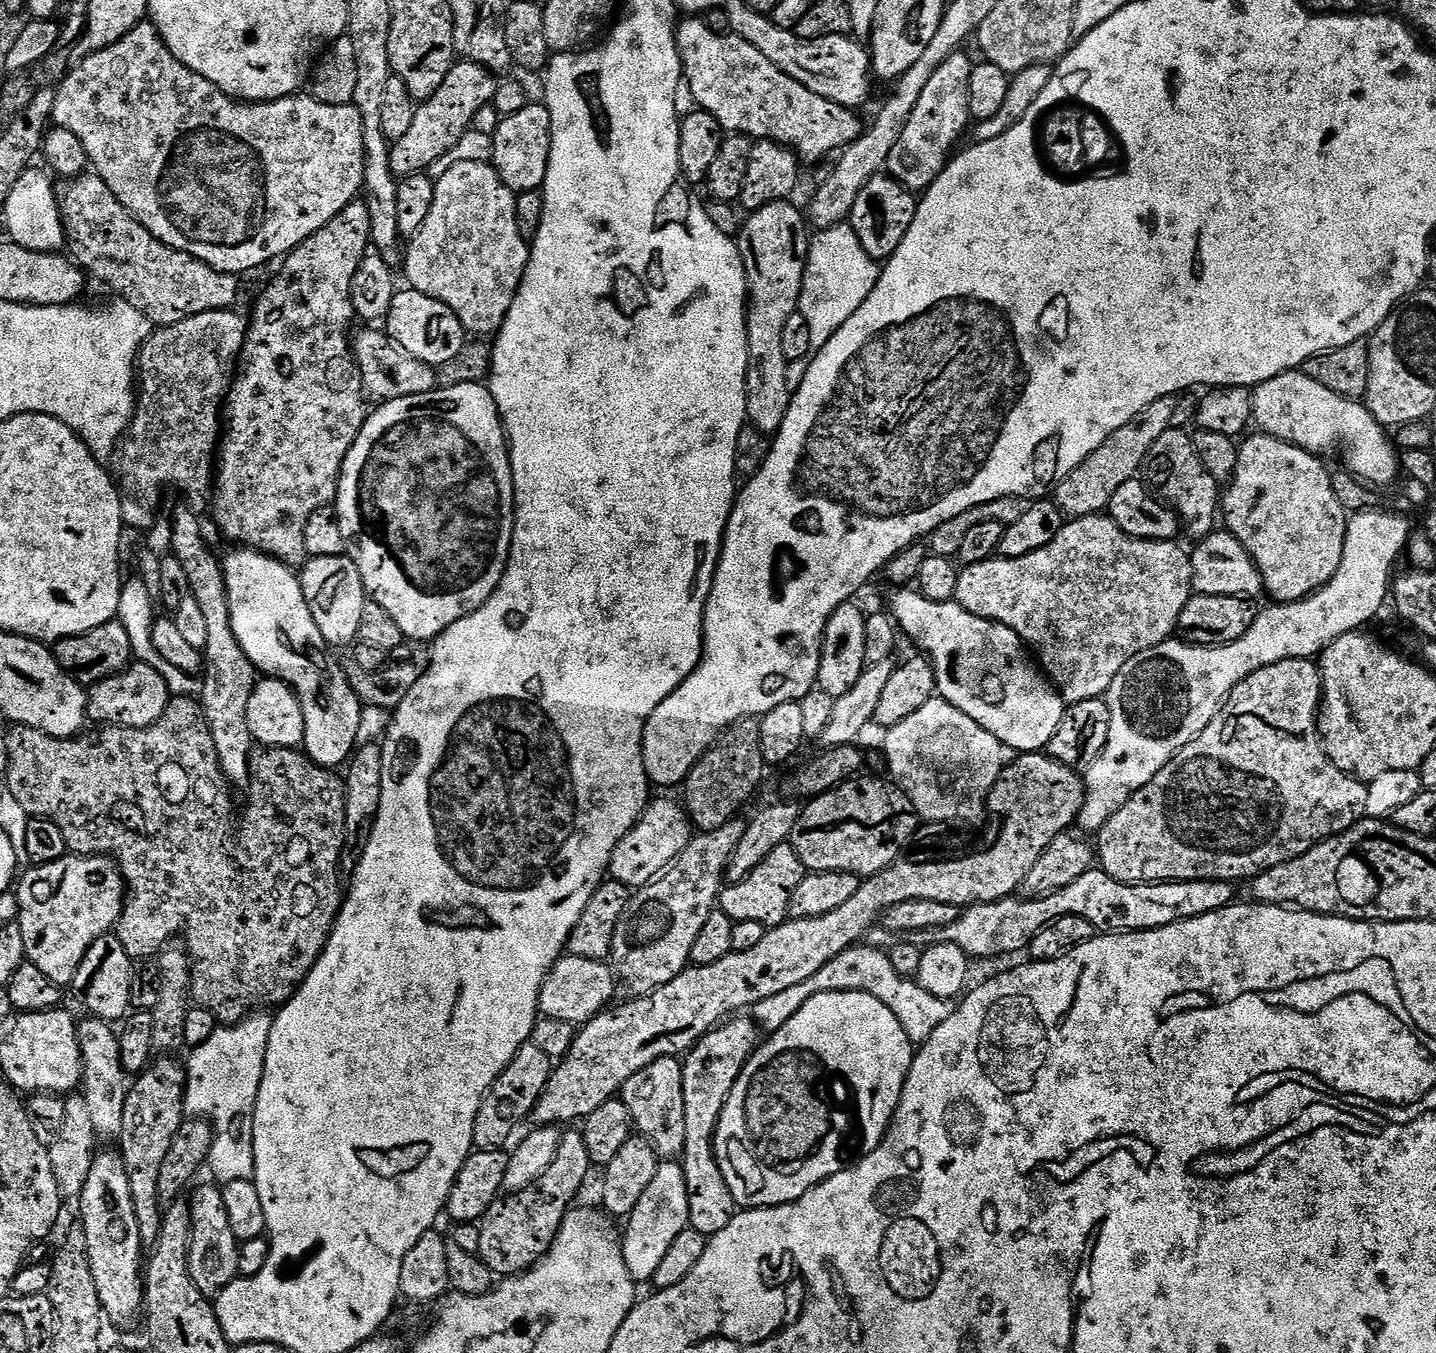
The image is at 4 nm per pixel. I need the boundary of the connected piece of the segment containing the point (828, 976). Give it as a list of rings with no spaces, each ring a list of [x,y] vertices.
[[[857,946],[838,954],[838,958],[830,958],[830,962],[826,962],[826,966],[822,966],[822,970],[818,970],[818,973],[812,975],[806,982],[790,986],[789,989],[754,1004],[753,1019],[765,1033],[774,1034],[784,1028],[786,1022],[810,998],[822,992],[869,992],[874,998],[878,998],[878,1002],[882,1002],[882,1006],[890,1006],[894,1018],[902,1022],[906,1034],[916,1046],[925,1044],[930,1034],[934,1034],[934,1030],[938,1030],[938,1026],[942,1026],[942,1022],[946,1022],[946,1018],[950,1018],[954,1011],[953,1001],[930,994],[930,990],[922,987],[913,977],[898,974],[898,970],[894,970],[893,964],[890,963],[885,949]]]

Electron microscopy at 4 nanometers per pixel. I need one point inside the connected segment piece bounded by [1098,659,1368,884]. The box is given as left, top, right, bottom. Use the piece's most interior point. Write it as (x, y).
(1255, 789)

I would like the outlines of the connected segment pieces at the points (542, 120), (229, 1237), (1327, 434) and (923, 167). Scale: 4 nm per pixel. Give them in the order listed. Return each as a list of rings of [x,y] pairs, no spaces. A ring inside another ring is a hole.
[[[529,102],[514,114],[503,117],[498,130],[492,136],[492,154],[490,163],[498,178],[509,190],[517,194],[522,192],[540,192],[546,182],[546,170],[550,166],[552,149],[552,115],[547,104]]]
[[[215,1183],[212,1184],[204,1184],[200,1189],[197,1187],[191,1193],[192,1237],[188,1255],[190,1278],[194,1278],[194,1286],[198,1286],[198,1290],[203,1296],[209,1298],[219,1296],[220,1291],[231,1280],[240,1276],[238,1254],[241,1246],[241,1241],[237,1240],[234,1230],[230,1230],[230,1217],[226,1215],[224,1193]]]
[[[1302,370],[1283,372],[1257,384],[1252,394],[1252,419],[1263,435],[1296,444],[1313,454],[1340,448],[1344,455],[1343,467],[1373,486],[1395,485],[1392,483],[1396,475],[1401,475],[1397,449],[1390,443],[1389,433],[1388,436],[1384,433],[1387,432],[1385,425],[1370,414],[1367,403],[1326,390],[1322,382],[1314,382],[1314,378]]]
[[[961,50],[950,54],[950,58],[946,58],[938,70],[934,70],[930,82],[926,82],[922,89],[922,95],[918,97],[894,150],[890,150],[887,175],[913,194],[923,193],[939,178],[957,151],[956,143],[963,138],[968,124],[970,128],[973,123],[970,114],[970,74],[974,60],[966,53],[967,51]]]

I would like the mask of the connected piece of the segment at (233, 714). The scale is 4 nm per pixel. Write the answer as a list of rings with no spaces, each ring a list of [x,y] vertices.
[[[180,508],[173,514],[170,552],[178,558],[178,562],[182,562],[182,568],[186,570],[189,593],[198,602],[198,606],[202,606],[208,623],[206,646],[202,649],[206,672],[208,668],[208,677],[202,680],[204,721],[214,738],[220,768],[224,771],[227,783],[247,789],[250,784],[250,765],[254,760],[254,741],[250,726],[246,722],[246,706],[250,706],[250,694],[254,694],[256,689],[258,673],[232,629],[224,566],[221,557],[212,553],[194,509]]]

